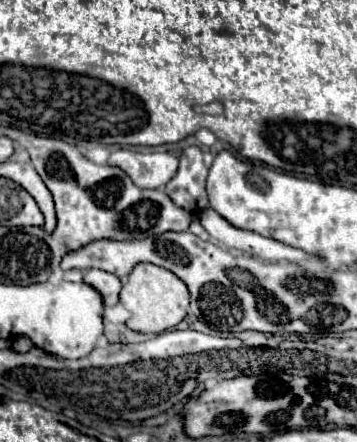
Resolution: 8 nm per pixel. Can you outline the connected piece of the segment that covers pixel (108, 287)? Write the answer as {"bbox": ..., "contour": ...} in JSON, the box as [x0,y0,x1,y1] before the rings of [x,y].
{"bbox":[84,268,120,306],"contour":[[[90,268],[86,274],[84,274],[84,282],[90,284],[94,290],[100,292],[102,300],[104,300],[104,306],[114,306],[118,304],[118,294],[120,294],[120,280],[110,274],[110,272],[104,272],[104,270],[96,270],[96,268]]]}

